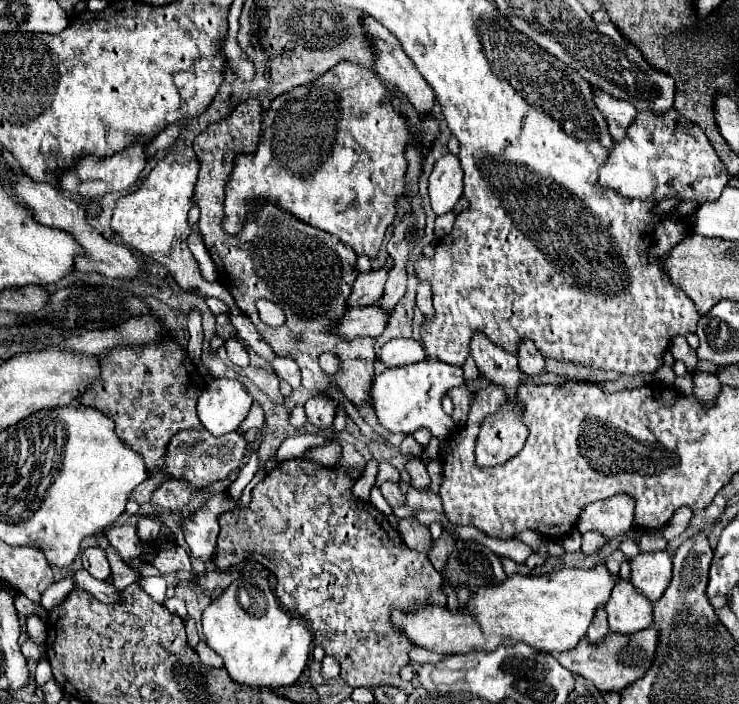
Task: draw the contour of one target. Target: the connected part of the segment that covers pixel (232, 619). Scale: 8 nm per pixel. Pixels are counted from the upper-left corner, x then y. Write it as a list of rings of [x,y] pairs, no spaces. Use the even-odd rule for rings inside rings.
[[[240,576],[240,580],[234,580],[216,600],[212,600],[204,612],[202,612],[202,628],[206,636],[206,644],[216,650],[224,658],[224,668],[228,670],[230,678],[238,684],[246,686],[266,686],[266,688],[278,688],[278,686],[290,686],[298,680],[302,674],[308,656],[312,652],[312,632],[306,626],[302,618],[298,618],[292,612],[286,612],[280,604],[274,592],[270,590],[268,580],[262,576]]]

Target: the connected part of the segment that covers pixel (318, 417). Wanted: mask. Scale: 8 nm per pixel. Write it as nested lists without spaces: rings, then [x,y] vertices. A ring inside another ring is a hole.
[[[320,394],[320,396],[308,398],[308,402],[304,404],[304,410],[306,410],[308,422],[314,424],[316,428],[324,430],[324,428],[332,426],[332,420],[336,414],[336,402],[334,402],[334,398]]]

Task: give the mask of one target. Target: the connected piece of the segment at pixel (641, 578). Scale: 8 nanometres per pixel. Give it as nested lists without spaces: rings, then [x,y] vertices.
[[[666,550],[640,552],[630,558],[630,582],[656,602],[672,580],[672,556]]]

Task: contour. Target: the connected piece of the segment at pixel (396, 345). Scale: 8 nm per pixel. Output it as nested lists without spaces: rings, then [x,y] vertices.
[[[394,338],[390,342],[386,342],[380,348],[380,360],[386,368],[396,368],[396,366],[408,366],[408,364],[416,364],[424,358],[424,350],[422,344],[412,340],[412,338]]]

